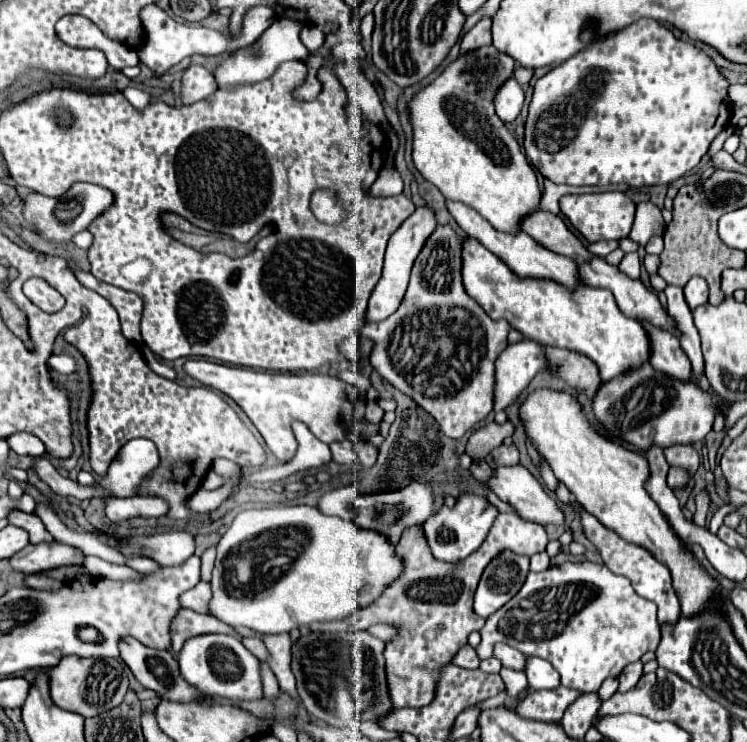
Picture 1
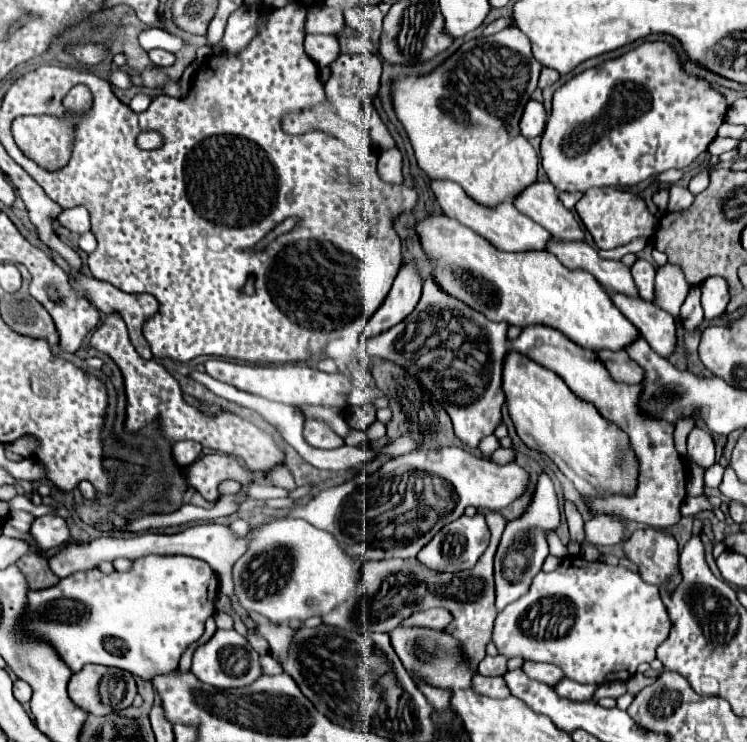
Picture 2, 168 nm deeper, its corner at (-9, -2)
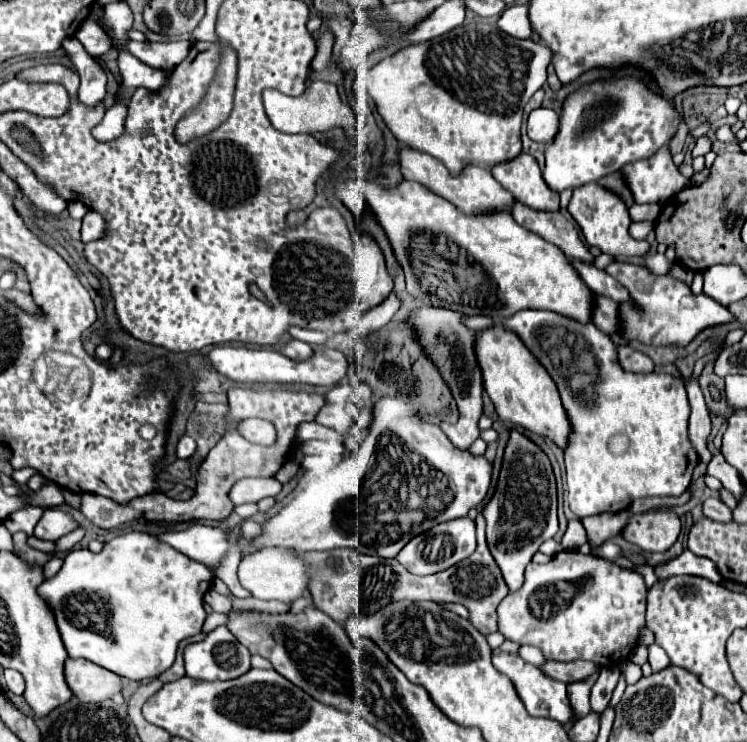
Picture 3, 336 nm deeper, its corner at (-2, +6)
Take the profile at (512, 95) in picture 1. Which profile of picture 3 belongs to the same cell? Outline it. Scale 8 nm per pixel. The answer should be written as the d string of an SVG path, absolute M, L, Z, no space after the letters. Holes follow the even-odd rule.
M534 108L528 114L526 130L528 136L536 142L548 142L554 138L554 132L558 128L558 114L550 108Z

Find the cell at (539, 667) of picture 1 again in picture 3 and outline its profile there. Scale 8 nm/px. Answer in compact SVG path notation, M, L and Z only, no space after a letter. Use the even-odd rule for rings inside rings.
M598 672L590 674L586 680L580 680L580 682L574 682L574 684L568 684L568 698L570 698L570 704L574 708L574 712L578 712L578 718L580 716L586 716L590 712L590 702L588 702L588 696L590 696L590 690L594 686L598 678Z

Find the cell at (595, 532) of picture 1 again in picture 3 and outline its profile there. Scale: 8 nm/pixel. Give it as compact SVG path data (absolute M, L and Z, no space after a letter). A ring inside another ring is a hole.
M652 510L636 514L622 536L644 552L666 552L680 534L680 518L672 510Z

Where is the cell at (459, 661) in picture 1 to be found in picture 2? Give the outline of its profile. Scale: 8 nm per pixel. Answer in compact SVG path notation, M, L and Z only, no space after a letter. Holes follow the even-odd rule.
M485 656L479 662L479 672L485 676L503 676L507 672L507 660L505 656Z

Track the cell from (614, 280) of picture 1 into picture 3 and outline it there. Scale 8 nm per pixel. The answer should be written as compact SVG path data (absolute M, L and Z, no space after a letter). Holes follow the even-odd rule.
M514 204L512 216L520 226L538 234L546 242L556 244L570 258L576 258L576 260L588 262L588 264L594 262L594 256L590 254L588 246L580 240L574 224L568 222L560 212L538 212L538 210L526 208L522 204Z

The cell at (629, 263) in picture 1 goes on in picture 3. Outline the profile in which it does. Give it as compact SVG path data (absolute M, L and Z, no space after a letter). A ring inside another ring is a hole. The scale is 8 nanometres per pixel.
M614 262L606 268L606 272L616 278L620 284L624 284L630 290L630 296L640 306L640 310L634 308L622 308L622 318L626 318L626 338L624 340L640 340L654 346L684 346L688 344L700 330L716 324L730 322L730 312L714 302L712 298L698 294L694 296L690 292L690 286L686 286L680 280L658 276L650 272L646 266L630 264L630 262Z

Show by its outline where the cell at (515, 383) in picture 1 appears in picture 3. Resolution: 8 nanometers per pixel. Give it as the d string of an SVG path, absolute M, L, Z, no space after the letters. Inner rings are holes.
M522 310L506 318L502 324L510 332L518 334L526 348L544 364L560 390L570 422L574 424L574 436L570 436L570 448L566 448L566 482L568 504L578 518L608 510L626 510L634 500L646 496L678 496L690 486L698 454L694 452L686 432L690 406L682 378L656 372L624 372L614 356L614 342L610 336L598 332L594 324L578 324L576 320L558 316L556 312ZM616 438L620 438L622 444L614 444L614 450L610 450L610 442Z

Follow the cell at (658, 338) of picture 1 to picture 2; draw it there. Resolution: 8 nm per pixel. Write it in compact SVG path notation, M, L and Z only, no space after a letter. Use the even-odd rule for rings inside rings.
M609 292L609 298L623 312L623 316L627 316L627 320L641 332L641 336L659 356L667 358L675 350L677 332L675 320L669 312L661 310L651 302L619 292Z

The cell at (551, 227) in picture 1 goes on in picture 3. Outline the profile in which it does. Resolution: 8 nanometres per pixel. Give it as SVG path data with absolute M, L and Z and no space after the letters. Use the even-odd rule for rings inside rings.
M522 154L510 164L498 164L498 168L492 168L492 176L520 204L534 210L560 212L560 194L548 188L538 162L530 154Z

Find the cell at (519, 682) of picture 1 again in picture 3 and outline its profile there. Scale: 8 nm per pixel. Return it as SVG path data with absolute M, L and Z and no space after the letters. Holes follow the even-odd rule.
M496 654L496 656L492 656L492 664L498 672L502 672L504 676L510 678L510 682L514 684L514 688L516 688L520 700L524 702L528 714L540 716L540 718L552 718L552 720L558 720L564 726L574 724L576 714L574 714L574 710L570 706L570 700L566 696L566 684L544 676L536 666L524 662L516 654Z

